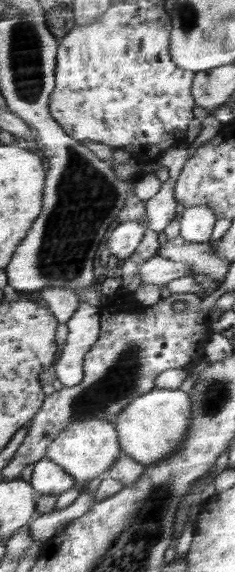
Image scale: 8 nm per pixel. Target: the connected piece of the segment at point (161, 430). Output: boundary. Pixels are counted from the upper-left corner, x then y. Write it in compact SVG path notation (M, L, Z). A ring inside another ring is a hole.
M155 389L127 407L115 423L122 450L142 464L155 465L171 457L184 445L192 425L193 399L181 389Z

